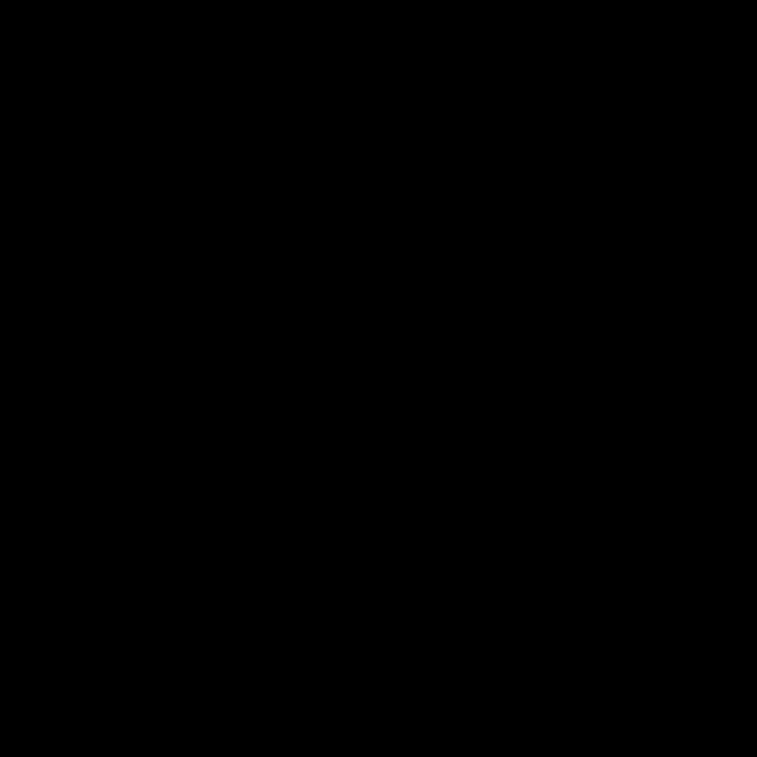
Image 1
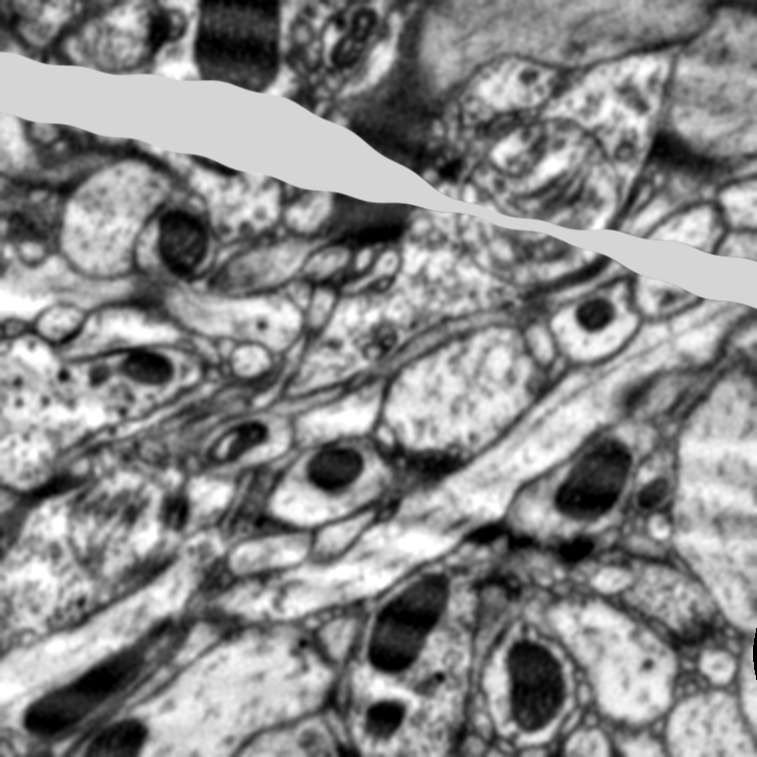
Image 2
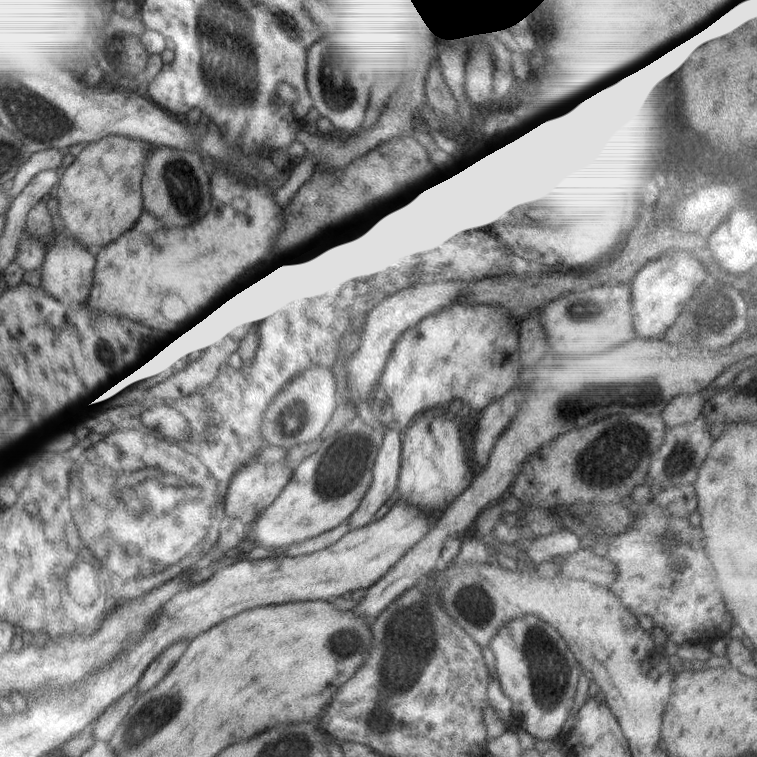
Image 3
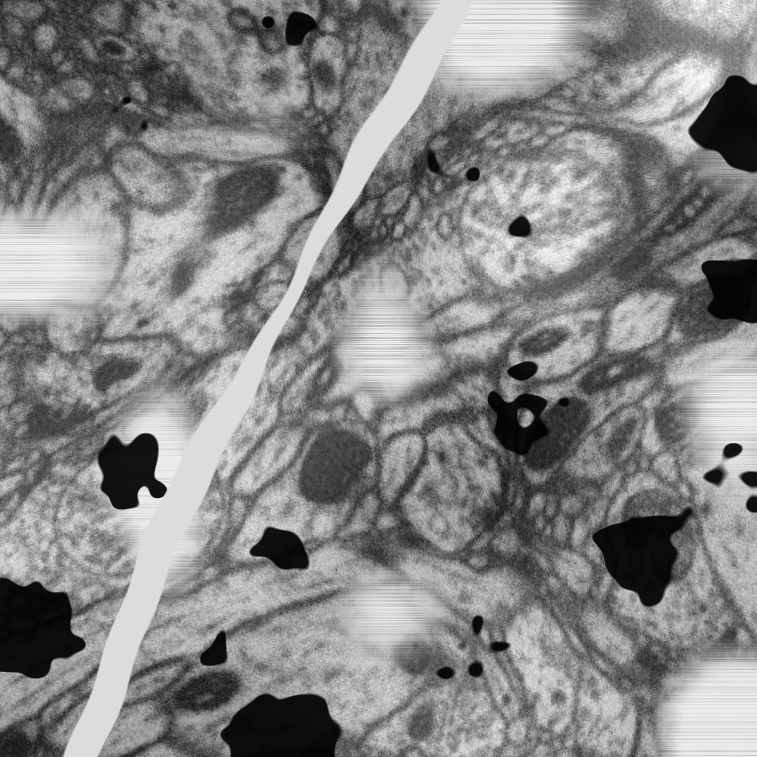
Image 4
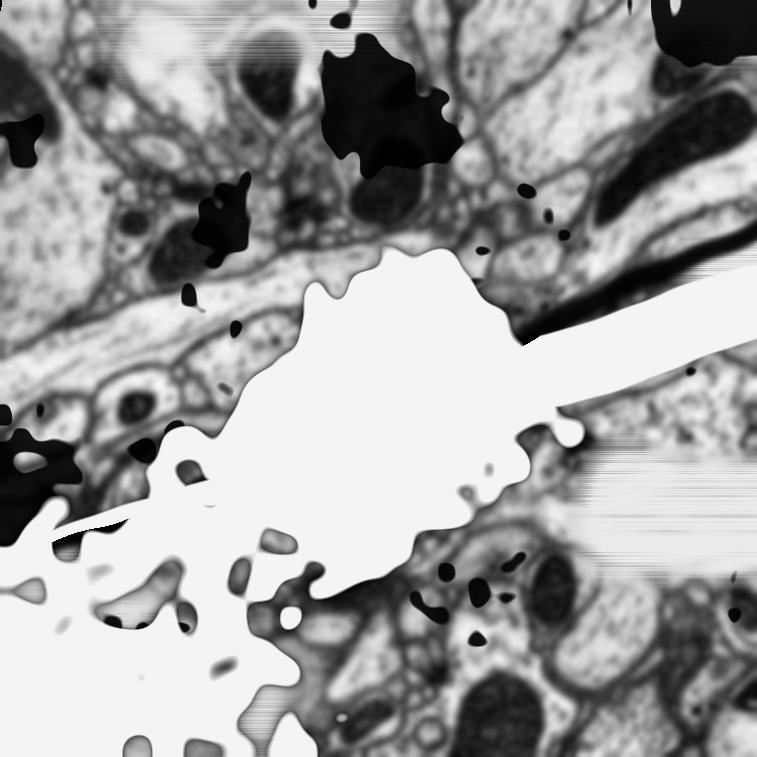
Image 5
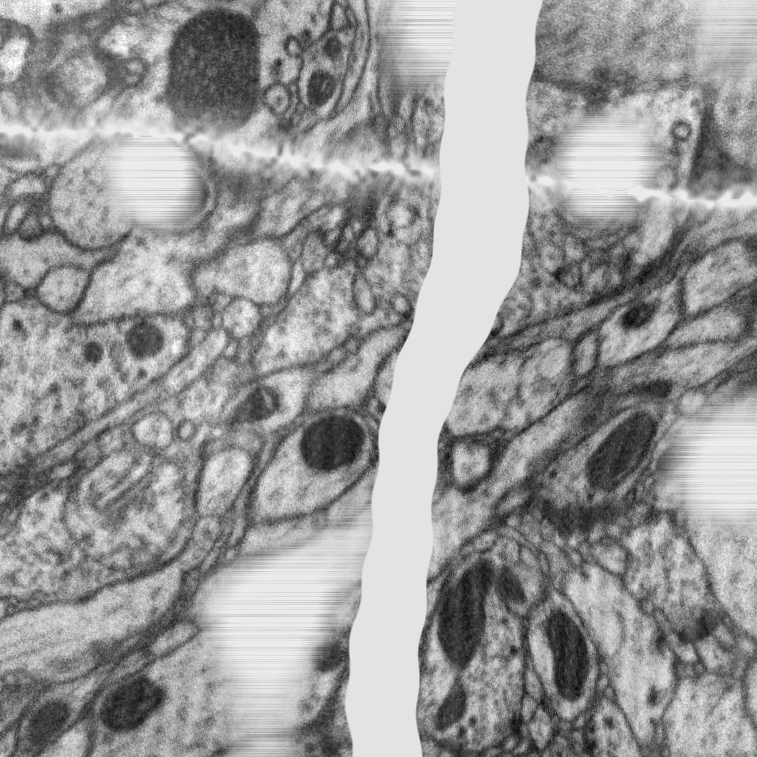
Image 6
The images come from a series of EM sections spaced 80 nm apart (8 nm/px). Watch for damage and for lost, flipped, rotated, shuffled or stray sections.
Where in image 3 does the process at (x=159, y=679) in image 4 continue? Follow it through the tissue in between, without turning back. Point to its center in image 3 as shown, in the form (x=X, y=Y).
(x=161, y=666)

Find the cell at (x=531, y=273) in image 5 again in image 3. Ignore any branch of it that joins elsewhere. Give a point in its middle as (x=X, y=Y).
(x=316, y=544)

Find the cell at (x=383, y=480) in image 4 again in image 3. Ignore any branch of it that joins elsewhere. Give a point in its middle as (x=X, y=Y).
(x=386, y=474)

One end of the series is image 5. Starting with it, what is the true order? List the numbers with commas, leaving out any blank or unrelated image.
5, 2, 6, 3, 4

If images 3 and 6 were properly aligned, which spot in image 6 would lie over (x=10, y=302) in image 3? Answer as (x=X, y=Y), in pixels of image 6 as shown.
(x=9, y=313)

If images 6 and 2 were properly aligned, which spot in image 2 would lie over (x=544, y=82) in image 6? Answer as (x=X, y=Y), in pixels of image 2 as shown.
(x=524, y=56)

